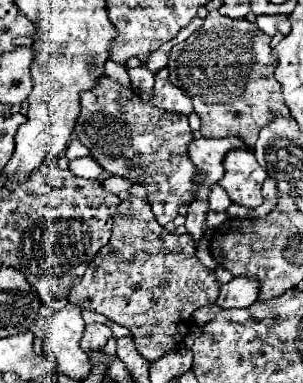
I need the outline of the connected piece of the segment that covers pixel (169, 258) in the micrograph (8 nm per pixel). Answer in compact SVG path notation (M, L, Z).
M129 198L119 204L109 244L97 252L95 260L89 264L81 282L71 288L69 302L83 310L95 310L107 316L109 320L117 322L119 326L129 328L131 334L135 336L137 350L147 360L159 360L179 342L183 342L183 338L189 332L191 314L201 306L213 304L215 296L219 296L219 288L221 282L195 256L195 242L191 240L191 236L167 232L163 226L157 224L147 200Z

